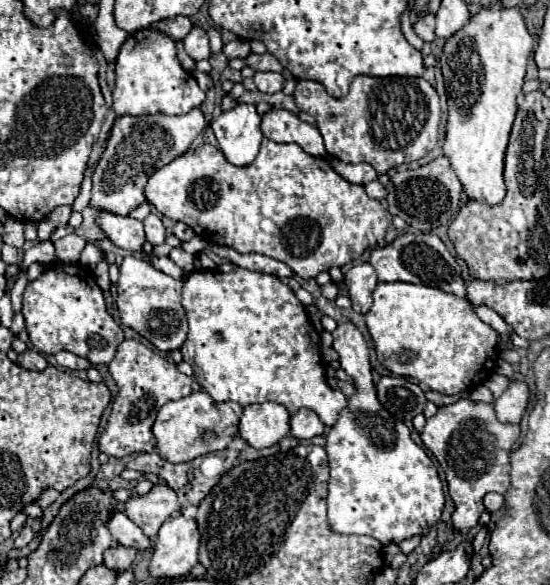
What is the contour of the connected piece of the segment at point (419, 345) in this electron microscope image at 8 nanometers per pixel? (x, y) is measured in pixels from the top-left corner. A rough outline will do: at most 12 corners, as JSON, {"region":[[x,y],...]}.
{"region":[[379,283],[377,359],[445,395],[481,385],[499,333],[465,299]]}

